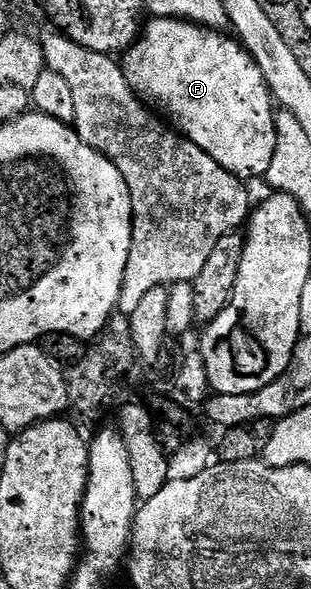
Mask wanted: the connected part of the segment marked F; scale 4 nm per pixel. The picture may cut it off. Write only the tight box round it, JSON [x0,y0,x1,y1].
[123,18,277,181]

